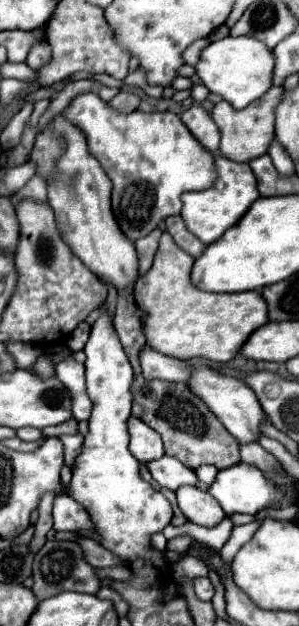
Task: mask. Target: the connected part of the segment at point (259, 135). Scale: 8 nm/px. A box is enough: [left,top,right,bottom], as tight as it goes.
[211,86,283,162]

